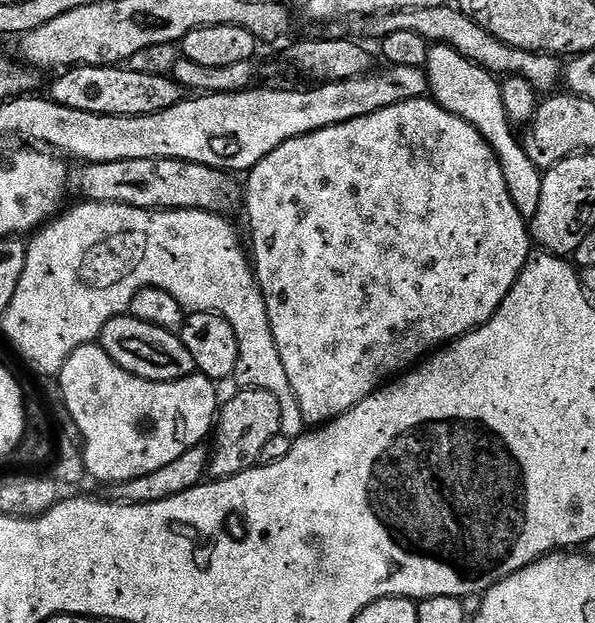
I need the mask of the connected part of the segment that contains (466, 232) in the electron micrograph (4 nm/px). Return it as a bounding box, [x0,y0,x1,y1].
[245,99,533,427]

